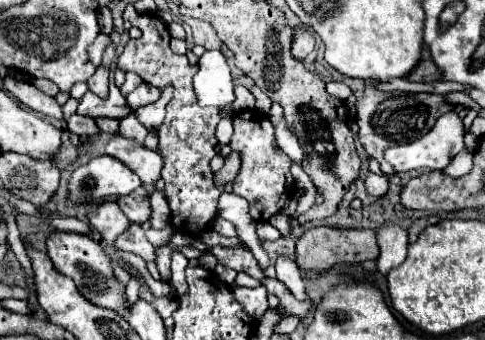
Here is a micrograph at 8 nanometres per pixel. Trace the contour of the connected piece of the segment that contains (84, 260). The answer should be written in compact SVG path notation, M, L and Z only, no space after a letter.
M53 233L47 239L47 255L51 257L53 267L61 275L71 277L75 281L77 289L87 301L91 301L93 305L105 307L105 309L113 309L117 313L129 311L129 303L125 297L125 285L119 283L119 279L115 277L111 259L107 257L107 253L101 249L101 245L95 239L87 235L77 235L77 233Z

